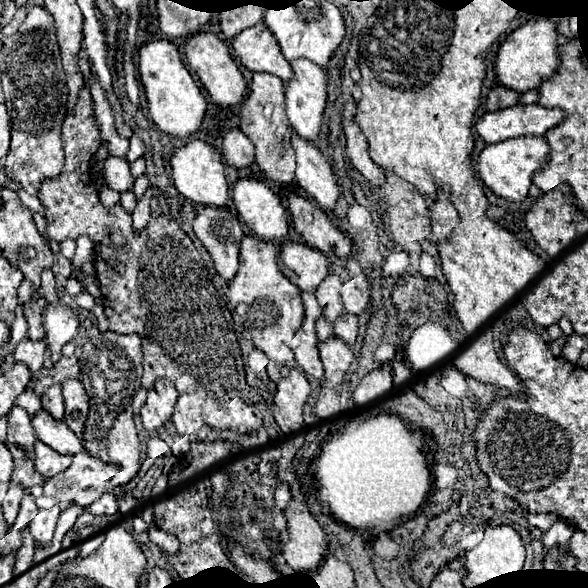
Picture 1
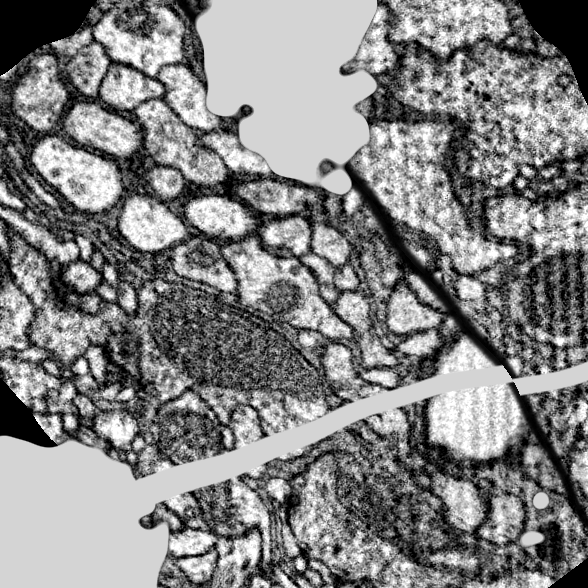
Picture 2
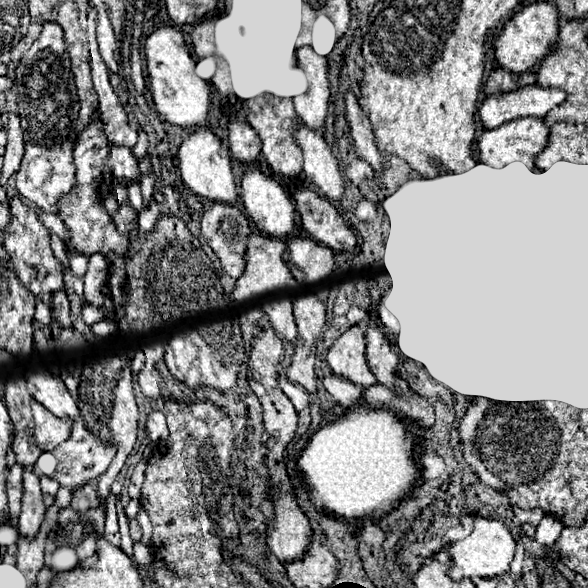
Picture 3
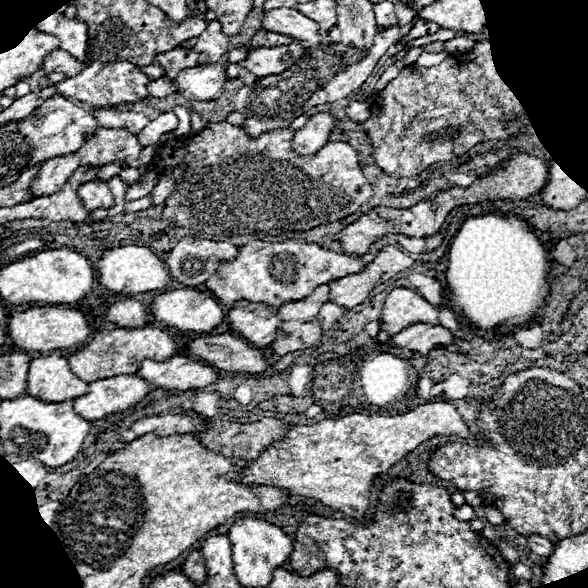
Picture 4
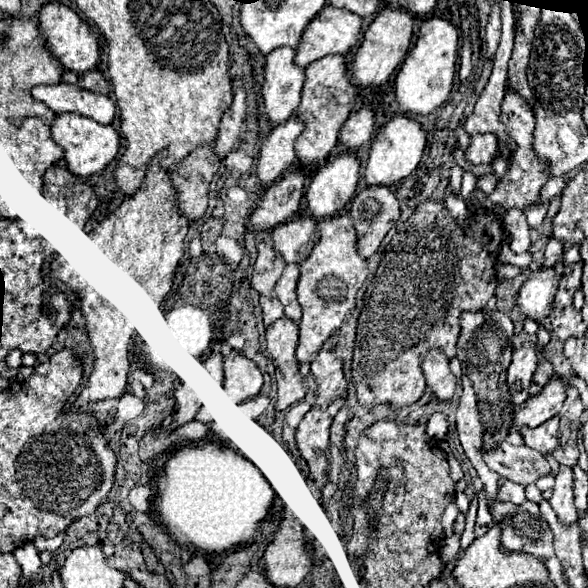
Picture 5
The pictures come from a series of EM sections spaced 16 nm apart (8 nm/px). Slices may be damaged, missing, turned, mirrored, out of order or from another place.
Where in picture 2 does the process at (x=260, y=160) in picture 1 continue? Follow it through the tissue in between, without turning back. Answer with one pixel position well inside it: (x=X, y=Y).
(x=170, y=142)

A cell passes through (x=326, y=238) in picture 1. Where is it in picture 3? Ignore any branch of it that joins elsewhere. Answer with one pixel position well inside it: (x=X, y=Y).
(x=319, y=217)

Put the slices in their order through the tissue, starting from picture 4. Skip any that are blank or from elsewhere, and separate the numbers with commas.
4, 5, 3, 2, 1

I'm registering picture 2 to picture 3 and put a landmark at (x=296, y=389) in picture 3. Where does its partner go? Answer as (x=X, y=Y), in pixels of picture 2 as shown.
(x=379, y=372)

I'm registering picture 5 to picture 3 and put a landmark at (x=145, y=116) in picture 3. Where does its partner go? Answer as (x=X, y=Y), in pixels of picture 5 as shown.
(x=456, y=105)

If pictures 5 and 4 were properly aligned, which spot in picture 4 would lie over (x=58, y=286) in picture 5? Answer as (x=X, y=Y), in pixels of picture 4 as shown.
(x=377, y=504)

